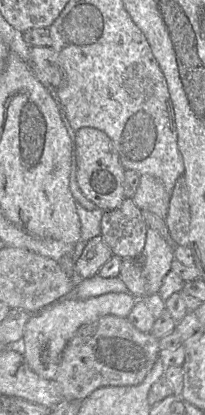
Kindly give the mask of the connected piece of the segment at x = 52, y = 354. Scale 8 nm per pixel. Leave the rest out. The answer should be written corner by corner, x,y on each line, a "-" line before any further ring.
108,293
85,300
75,297
56,301
31,316
25,327
20,350
36,374
44,379
53,380
65,346
81,326
105,315
127,318
136,301
137,299
129,293

